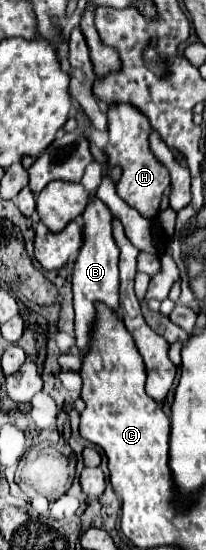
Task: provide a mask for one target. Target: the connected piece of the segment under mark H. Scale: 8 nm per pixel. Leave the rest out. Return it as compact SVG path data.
M115 105L115 109L107 111L107 117L109 117L109 143L105 147L105 153L109 155L109 167L115 165L123 167L123 175L117 181L117 195L127 205L137 209L143 217L155 219L159 217L161 211L163 191L169 187L169 171L149 149L151 125L147 117L141 117L137 109L131 109L131 105Z

